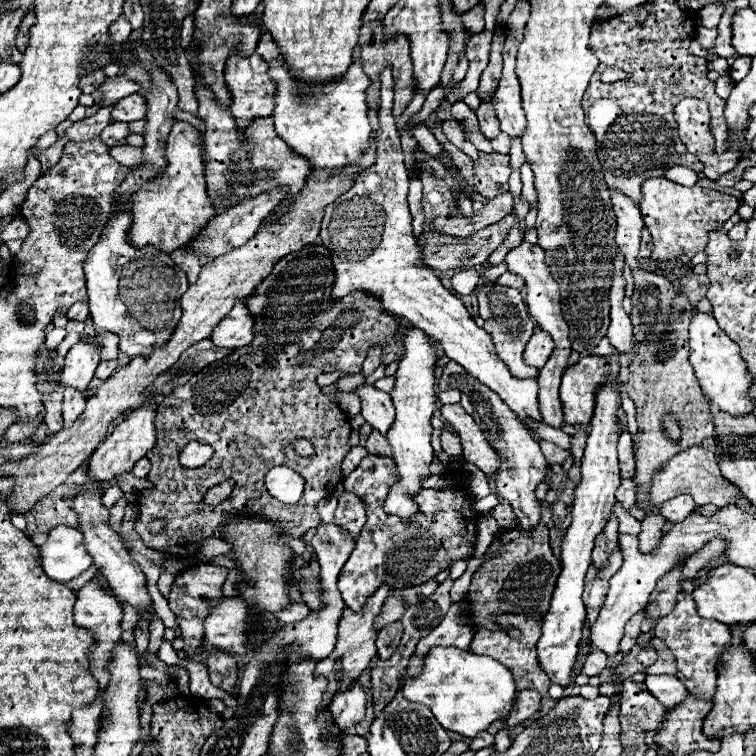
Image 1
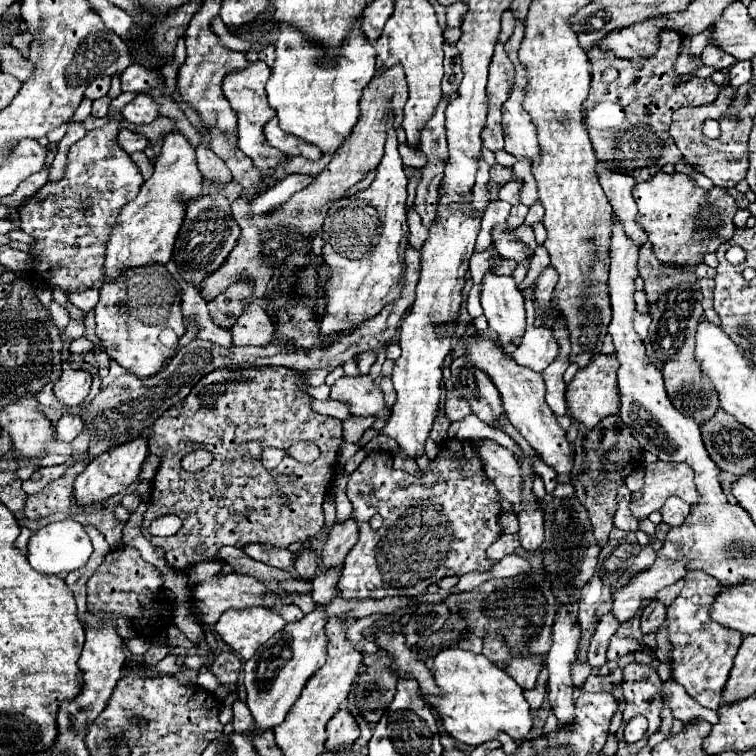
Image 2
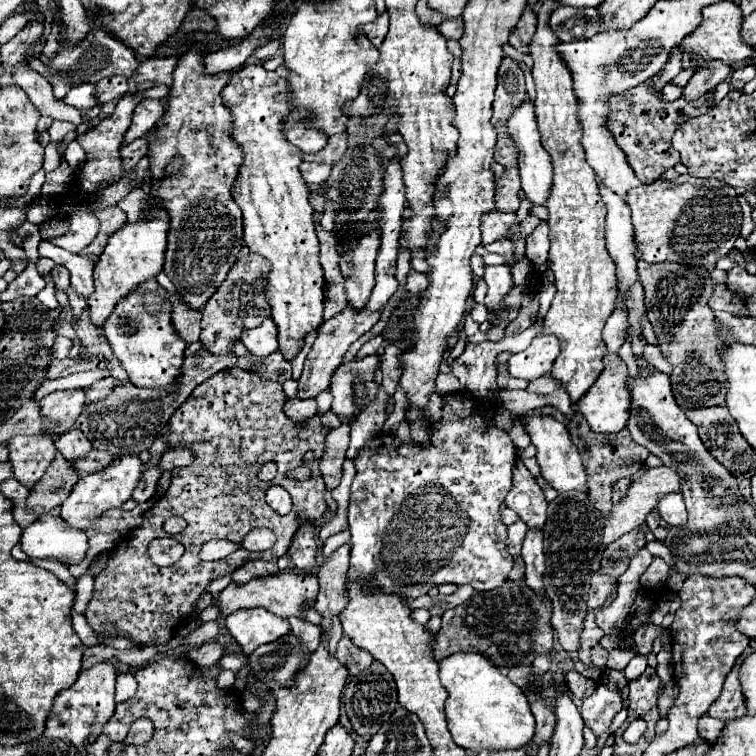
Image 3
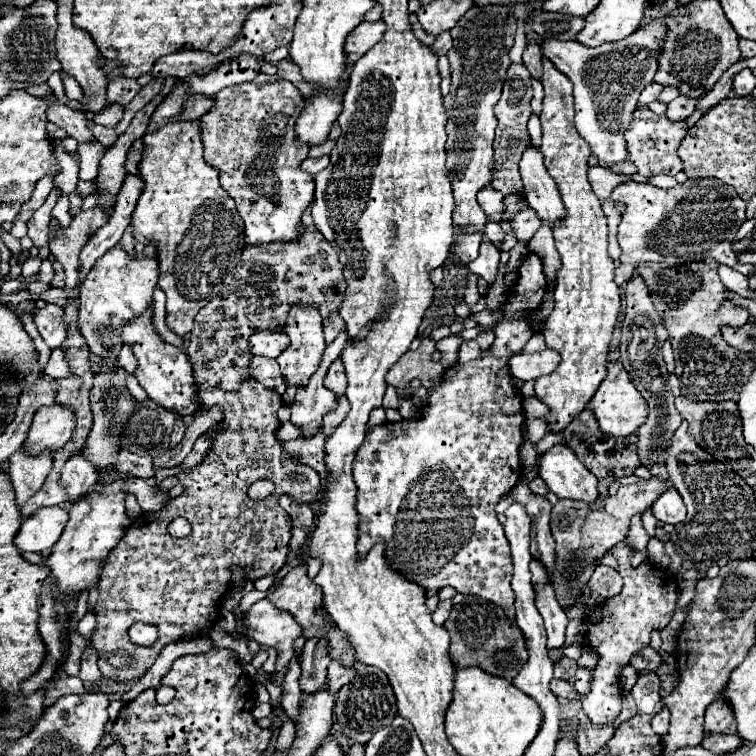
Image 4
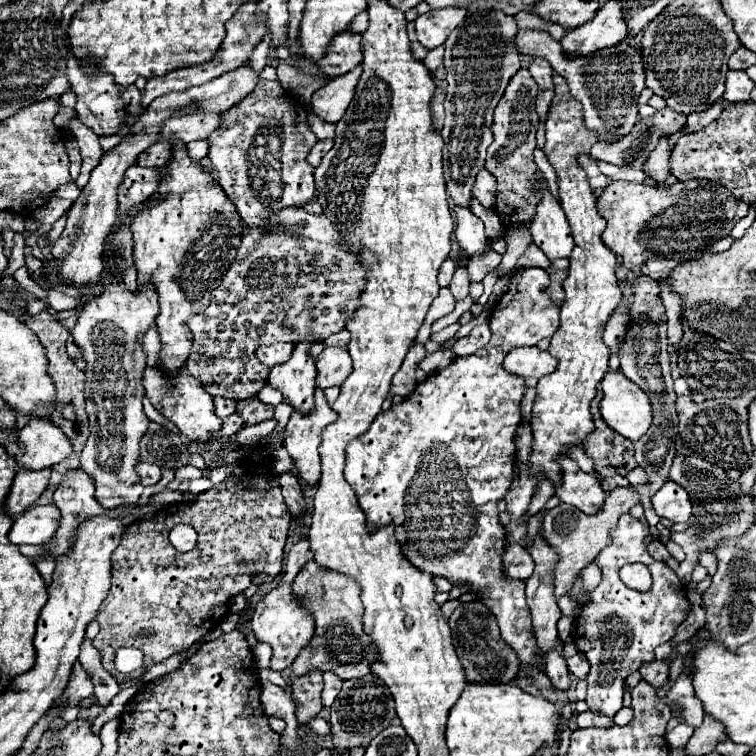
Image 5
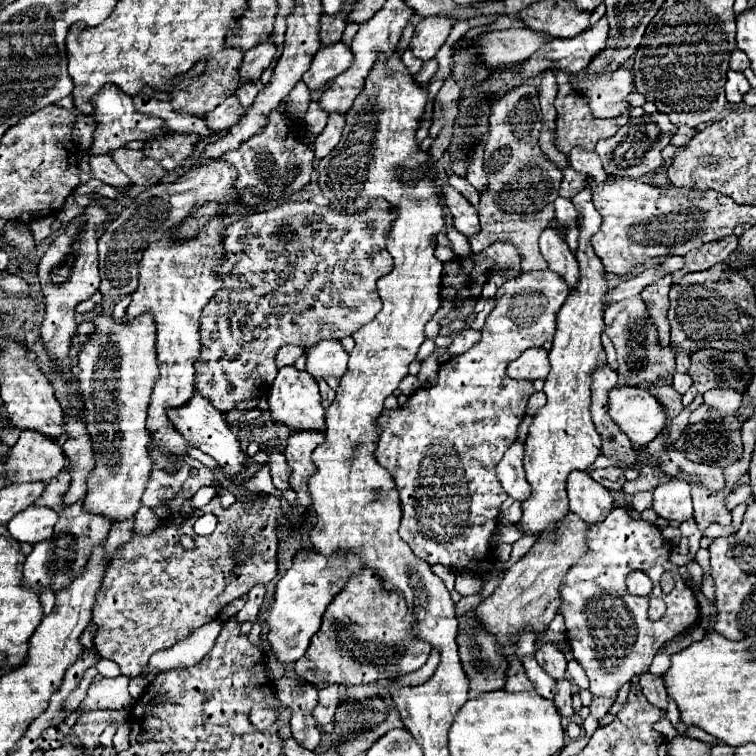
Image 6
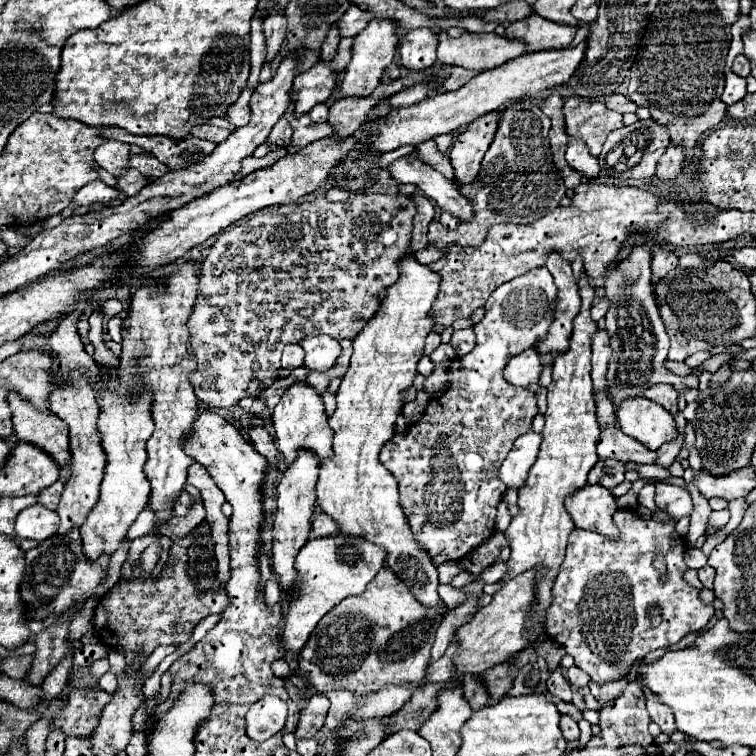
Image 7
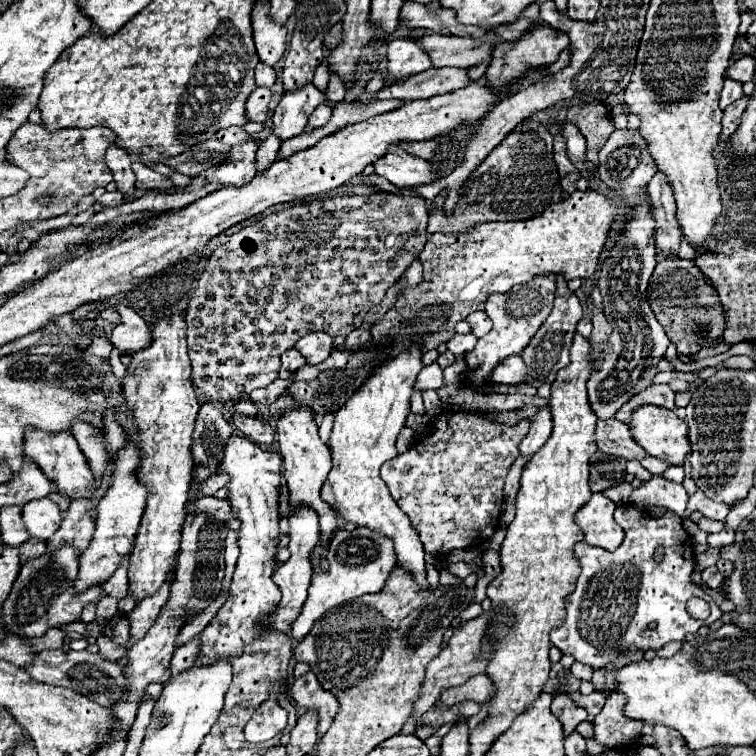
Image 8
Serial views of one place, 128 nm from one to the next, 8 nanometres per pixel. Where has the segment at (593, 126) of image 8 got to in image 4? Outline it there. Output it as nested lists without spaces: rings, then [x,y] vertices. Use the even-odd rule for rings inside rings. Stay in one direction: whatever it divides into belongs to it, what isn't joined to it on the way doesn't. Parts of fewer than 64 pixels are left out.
[[[542,58],[542,76],[540,82],[544,86],[544,102],[542,102],[542,112],[540,112],[540,122],[542,122],[542,146],[540,152],[544,154],[544,162],[548,168],[548,174],[554,178],[564,208],[566,216],[554,224],[554,242],[556,250],[560,254],[562,266],[556,276],[556,290],[554,290],[554,310],[548,316],[544,324],[544,338],[546,346],[554,348],[560,352],[562,362],[556,368],[556,372],[542,376],[536,380],[536,396],[548,404],[550,416],[546,418],[550,424],[552,432],[562,432],[574,416],[578,416],[588,400],[594,396],[598,390],[598,384],[606,376],[606,362],[608,362],[608,350],[610,350],[610,340],[612,332],[616,328],[616,318],[620,310],[620,288],[614,282],[614,262],[608,256],[608,226],[606,226],[606,216],[602,212],[600,200],[594,196],[592,186],[588,182],[588,158],[590,158],[590,148],[586,140],[576,132],[574,128],[574,102],[572,102],[572,82],[562,74],[548,58]]]

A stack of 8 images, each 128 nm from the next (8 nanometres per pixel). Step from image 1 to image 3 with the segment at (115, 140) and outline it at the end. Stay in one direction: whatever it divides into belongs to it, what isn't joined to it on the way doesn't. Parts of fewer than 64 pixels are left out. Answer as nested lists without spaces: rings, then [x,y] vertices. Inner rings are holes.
[[[138,138],[138,140],[130,142],[130,144],[124,144],[124,146],[120,148],[120,154],[122,154],[122,158],[124,158],[126,170],[130,170],[130,168],[134,168],[134,166],[138,164],[138,160],[140,160],[142,156],[148,154],[148,140],[146,140],[146,138]]]

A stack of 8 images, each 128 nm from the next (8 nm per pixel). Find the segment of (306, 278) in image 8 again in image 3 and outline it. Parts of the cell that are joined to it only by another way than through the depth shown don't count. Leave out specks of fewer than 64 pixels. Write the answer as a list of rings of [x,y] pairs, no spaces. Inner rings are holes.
[[[258,254],[242,256],[228,272],[222,286],[218,286],[218,292],[206,302],[206,308],[202,310],[202,334],[200,342],[206,350],[218,356],[230,354],[230,346],[234,340],[240,338],[242,330],[260,326],[266,316],[270,316],[270,304],[264,298],[264,274],[270,270],[266,260]]]

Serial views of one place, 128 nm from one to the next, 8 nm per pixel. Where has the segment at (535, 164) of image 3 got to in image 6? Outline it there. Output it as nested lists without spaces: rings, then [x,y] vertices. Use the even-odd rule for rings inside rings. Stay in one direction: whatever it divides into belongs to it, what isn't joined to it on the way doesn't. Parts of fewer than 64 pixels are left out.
[[[554,224],[542,230],[540,252],[546,258],[548,268],[560,274],[568,282],[568,286],[574,288],[578,282],[578,262],[566,244],[566,238],[560,234],[560,230]]]

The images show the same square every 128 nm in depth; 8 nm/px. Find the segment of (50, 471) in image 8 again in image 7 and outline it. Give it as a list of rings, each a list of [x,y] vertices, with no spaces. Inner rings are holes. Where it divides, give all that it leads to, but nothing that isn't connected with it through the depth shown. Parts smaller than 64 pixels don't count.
[[[10,392],[10,410],[14,434],[18,440],[36,444],[50,452],[50,456],[64,468],[68,462],[68,428],[66,422],[54,416],[54,412],[38,412],[28,400],[22,400],[16,392]]]

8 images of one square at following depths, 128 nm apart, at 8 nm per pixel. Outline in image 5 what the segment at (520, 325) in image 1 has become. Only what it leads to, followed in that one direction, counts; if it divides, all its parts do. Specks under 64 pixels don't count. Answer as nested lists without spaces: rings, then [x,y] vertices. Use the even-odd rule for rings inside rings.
[[[454,208],[456,214],[456,240],[460,244],[460,248],[464,250],[466,256],[474,256],[474,254],[484,254],[488,248],[488,238],[484,232],[484,224],[478,216],[474,216],[468,208]]]

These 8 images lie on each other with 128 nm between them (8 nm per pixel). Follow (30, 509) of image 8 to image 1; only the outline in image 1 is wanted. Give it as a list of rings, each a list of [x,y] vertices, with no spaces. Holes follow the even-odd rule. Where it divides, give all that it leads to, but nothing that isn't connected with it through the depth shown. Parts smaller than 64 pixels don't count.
[[[70,526],[52,528],[46,544],[40,548],[40,556],[44,572],[62,584],[68,584],[92,566],[82,534]]]

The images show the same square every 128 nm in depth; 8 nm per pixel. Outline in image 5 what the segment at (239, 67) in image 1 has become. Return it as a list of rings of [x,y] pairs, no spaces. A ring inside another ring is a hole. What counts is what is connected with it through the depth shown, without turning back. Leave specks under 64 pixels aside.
[[[258,80],[254,92],[234,108],[222,112],[220,126],[206,140],[210,144],[208,158],[212,162],[214,176],[228,198],[236,204],[246,226],[268,230],[272,226],[270,216],[278,214],[286,206],[304,206],[314,198],[314,168],[306,162],[306,156],[318,138],[308,124],[308,110],[296,108],[278,80]],[[298,342],[294,344],[294,352],[290,356],[290,360],[286,364],[278,364],[270,370],[270,376],[268,376],[268,382],[278,388],[282,394],[284,394],[284,402],[292,404],[296,410],[300,412],[310,412],[312,406],[314,406],[314,388],[316,388],[316,368],[314,368],[314,356],[310,356],[310,346],[314,342]]]

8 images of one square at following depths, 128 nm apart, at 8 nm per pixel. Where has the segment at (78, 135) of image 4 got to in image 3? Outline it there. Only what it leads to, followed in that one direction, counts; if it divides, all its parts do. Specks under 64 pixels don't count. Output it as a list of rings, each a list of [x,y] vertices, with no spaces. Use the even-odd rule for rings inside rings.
[[[18,64],[14,68],[12,80],[28,94],[30,102],[38,108],[40,114],[50,116],[54,120],[68,120],[74,124],[82,124],[80,112],[74,106],[66,106],[62,100],[54,98],[50,82],[42,74],[38,74],[36,70],[32,70],[30,66]]]

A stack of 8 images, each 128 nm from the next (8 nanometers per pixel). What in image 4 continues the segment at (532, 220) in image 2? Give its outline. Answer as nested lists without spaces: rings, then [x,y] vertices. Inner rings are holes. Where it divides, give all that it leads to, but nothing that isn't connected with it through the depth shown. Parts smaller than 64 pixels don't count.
[[[530,252],[524,260],[524,264],[520,266],[518,270],[518,280],[516,280],[516,286],[512,288],[512,292],[508,294],[508,300],[506,304],[502,306],[504,310],[504,320],[498,322],[496,326],[496,340],[490,348],[490,352],[486,352],[486,356],[470,362],[470,364],[454,364],[452,368],[446,370],[444,374],[444,380],[430,388],[430,402],[428,406],[424,406],[422,414],[412,418],[412,420],[402,420],[402,422],[388,422],[388,424],[382,424],[382,426],[376,426],[372,430],[366,432],[366,438],[362,442],[362,446],[358,448],[356,452],[356,460],[354,460],[354,482],[358,486],[358,494],[356,494],[356,512],[360,516],[360,522],[358,522],[358,542],[356,542],[356,548],[358,548],[358,560],[362,560],[368,550],[374,546],[374,544],[384,544],[384,556],[386,556],[386,562],[390,564],[390,568],[394,572],[398,572],[400,576],[404,576],[406,580],[418,584],[420,588],[424,590],[440,590],[444,586],[452,586],[456,588],[458,592],[462,594],[478,594],[498,606],[502,606],[506,610],[506,614],[510,618],[514,618],[514,592],[510,588],[510,578],[512,578],[512,560],[510,560],[510,548],[506,544],[506,536],[504,536],[504,528],[502,524],[498,522],[496,518],[496,504],[498,500],[508,494],[512,490],[512,486],[518,484],[520,476],[522,476],[522,468],[520,468],[520,458],[518,458],[518,450],[520,450],[520,444],[524,442],[524,436],[522,436],[522,426],[524,426],[524,414],[522,414],[522,398],[520,398],[520,392],[512,386],[512,380],[510,380],[510,372],[508,372],[508,356],[514,354],[514,352],[520,352],[524,348],[524,344],[530,340],[530,336],[534,334],[534,328],[530,326],[530,314],[536,312],[540,306],[542,306],[542,298],[544,298],[544,286],[546,286],[546,278],[544,278],[544,272],[542,272],[542,260],[538,254]]]

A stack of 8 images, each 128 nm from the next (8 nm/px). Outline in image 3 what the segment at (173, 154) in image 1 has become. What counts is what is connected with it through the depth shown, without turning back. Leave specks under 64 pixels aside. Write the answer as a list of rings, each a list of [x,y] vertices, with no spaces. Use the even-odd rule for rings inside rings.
[[[154,208],[148,218],[140,216],[138,222],[126,222],[118,232],[114,232],[94,266],[94,284],[96,290],[88,298],[88,310],[92,322],[102,328],[104,320],[112,314],[114,304],[124,298],[128,292],[132,292],[138,284],[142,284],[148,278],[154,278],[160,274],[162,264],[164,264],[164,252],[166,252],[166,232],[168,232],[168,222],[166,212],[162,208]]]

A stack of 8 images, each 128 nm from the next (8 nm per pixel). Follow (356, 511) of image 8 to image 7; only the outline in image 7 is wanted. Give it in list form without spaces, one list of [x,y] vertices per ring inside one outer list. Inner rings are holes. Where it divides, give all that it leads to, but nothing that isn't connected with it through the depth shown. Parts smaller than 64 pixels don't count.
[[[412,252],[398,260],[398,270],[400,278],[386,288],[378,312],[354,338],[354,354],[336,392],[338,408],[328,418],[328,426],[334,430],[334,456],[318,466],[316,508],[334,518],[338,534],[358,536],[384,548],[386,566],[396,572],[422,606],[434,608],[442,604],[438,596],[438,570],[428,552],[412,540],[398,498],[398,482],[382,466],[378,454],[382,444],[394,434],[396,416],[404,406],[400,392],[412,386],[416,364],[424,354],[424,338],[434,326],[432,304],[440,278],[430,266],[420,264]]]

